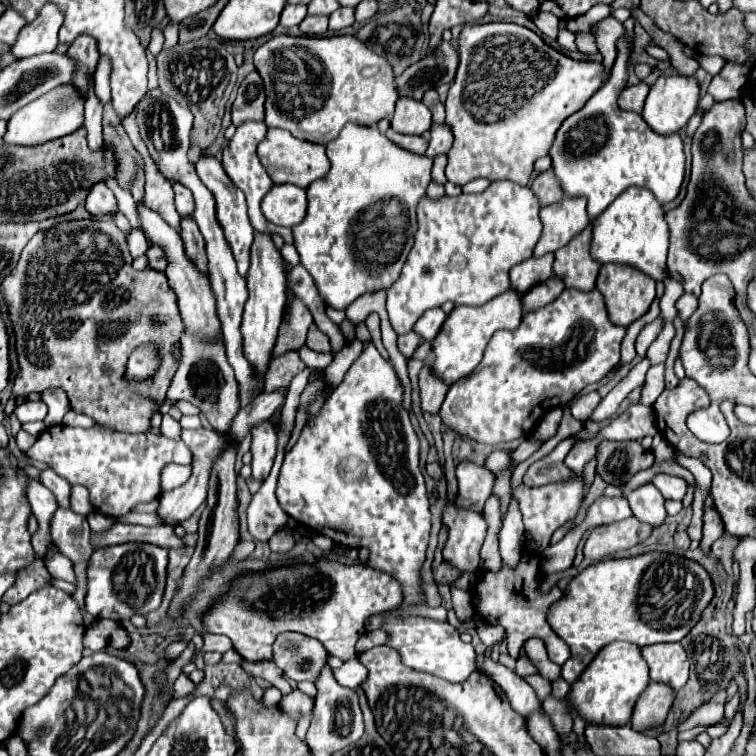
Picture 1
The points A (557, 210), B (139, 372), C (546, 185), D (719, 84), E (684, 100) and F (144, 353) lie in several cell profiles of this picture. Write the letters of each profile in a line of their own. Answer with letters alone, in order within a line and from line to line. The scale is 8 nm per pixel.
A
B F
C
D
E

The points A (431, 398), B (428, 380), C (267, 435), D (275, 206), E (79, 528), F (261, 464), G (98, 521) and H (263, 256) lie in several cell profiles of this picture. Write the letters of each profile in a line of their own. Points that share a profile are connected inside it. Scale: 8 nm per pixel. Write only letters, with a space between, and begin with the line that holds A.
A B
C F
D
E
G
H

